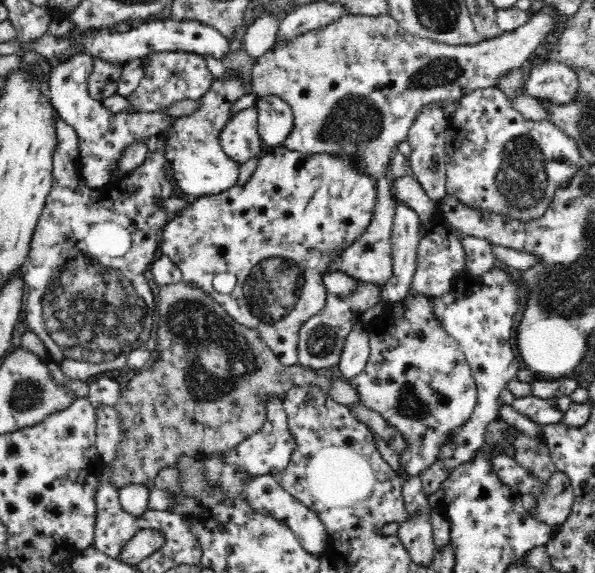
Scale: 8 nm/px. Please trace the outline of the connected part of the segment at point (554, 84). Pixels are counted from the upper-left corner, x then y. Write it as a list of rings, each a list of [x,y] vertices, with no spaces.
[[[544,62],[532,67],[526,80],[526,94],[547,100],[554,106],[574,102],[578,90],[578,74],[559,62]]]

